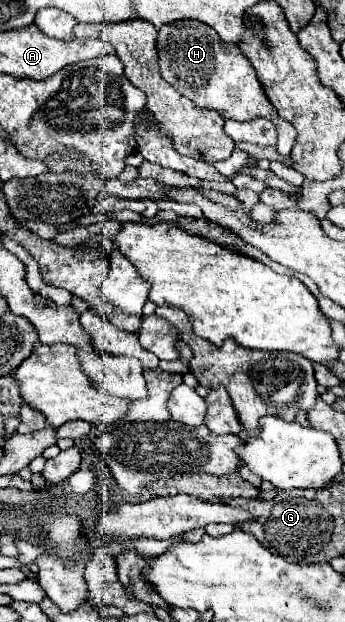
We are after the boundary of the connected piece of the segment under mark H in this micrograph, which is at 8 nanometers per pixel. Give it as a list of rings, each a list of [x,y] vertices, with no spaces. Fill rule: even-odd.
[[[184,19],[164,25],[158,31],[158,65],[162,77],[178,89],[184,97],[194,101],[198,109],[210,109],[220,113],[224,119],[250,121],[264,117],[276,125],[278,131],[277,151],[282,157],[288,157],[296,143],[296,129],[276,113],[270,105],[264,89],[256,77],[254,67],[234,43],[224,43],[218,33],[206,23]]]

